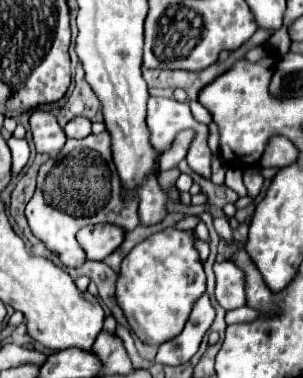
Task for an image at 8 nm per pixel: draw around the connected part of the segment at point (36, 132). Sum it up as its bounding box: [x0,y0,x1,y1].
[29,109,67,157]

